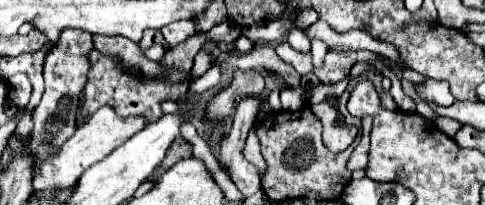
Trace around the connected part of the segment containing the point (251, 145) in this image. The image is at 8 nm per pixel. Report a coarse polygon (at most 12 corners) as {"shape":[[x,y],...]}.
{"shape":[[255,127],[245,143],[245,159],[265,175],[265,161],[259,151]]}

